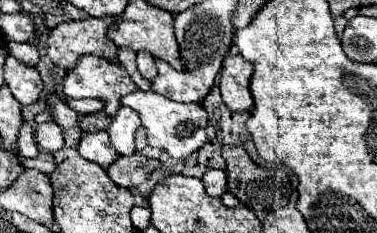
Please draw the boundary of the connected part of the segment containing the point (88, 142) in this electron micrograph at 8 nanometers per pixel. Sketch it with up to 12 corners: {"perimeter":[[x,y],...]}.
{"perimeter":[[106,131],[86,133],[78,145],[84,159],[106,169],[116,161]]}

